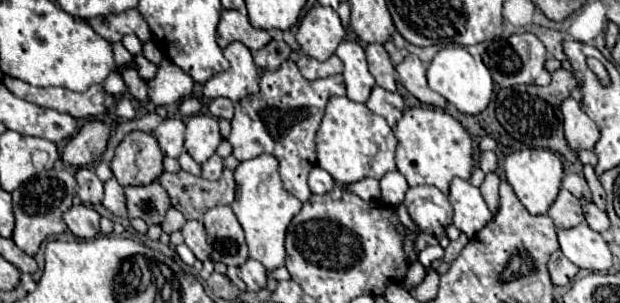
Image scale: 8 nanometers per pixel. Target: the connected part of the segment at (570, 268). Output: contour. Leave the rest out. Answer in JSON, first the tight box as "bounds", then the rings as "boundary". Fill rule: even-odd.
{"bounds":[549,250,577,286],"boundary":[[[561,250],[553,252],[549,258],[549,274],[551,274],[551,282],[555,286],[567,286],[571,282],[571,278],[577,274],[577,266],[573,262],[569,262]]]}

